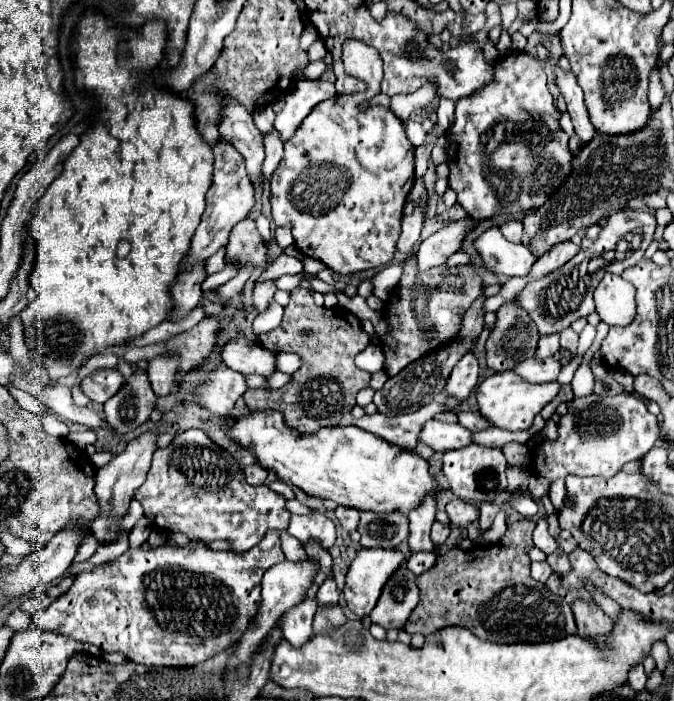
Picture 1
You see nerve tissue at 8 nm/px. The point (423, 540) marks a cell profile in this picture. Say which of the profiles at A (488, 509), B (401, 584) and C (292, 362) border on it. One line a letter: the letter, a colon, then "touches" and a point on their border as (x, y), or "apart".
A: apart
B: apart
C: apart

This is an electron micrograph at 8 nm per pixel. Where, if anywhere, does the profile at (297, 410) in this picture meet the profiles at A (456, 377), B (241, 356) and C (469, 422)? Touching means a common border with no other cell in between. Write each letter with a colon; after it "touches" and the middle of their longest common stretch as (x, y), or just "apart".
A: apart
B: touches (265, 347)
C: apart

